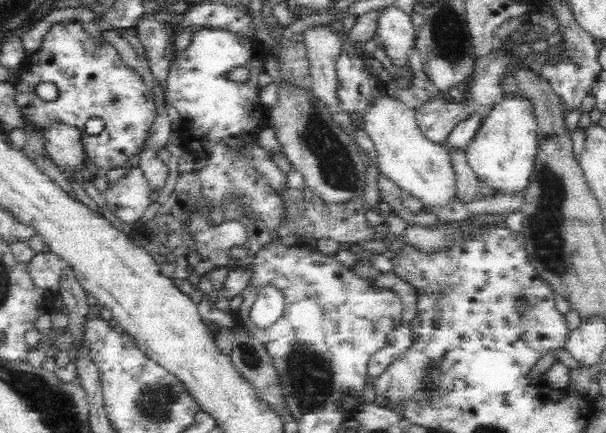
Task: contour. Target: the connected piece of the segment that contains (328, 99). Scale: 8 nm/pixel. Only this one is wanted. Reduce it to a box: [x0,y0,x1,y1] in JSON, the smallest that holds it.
[302,25,344,112]

